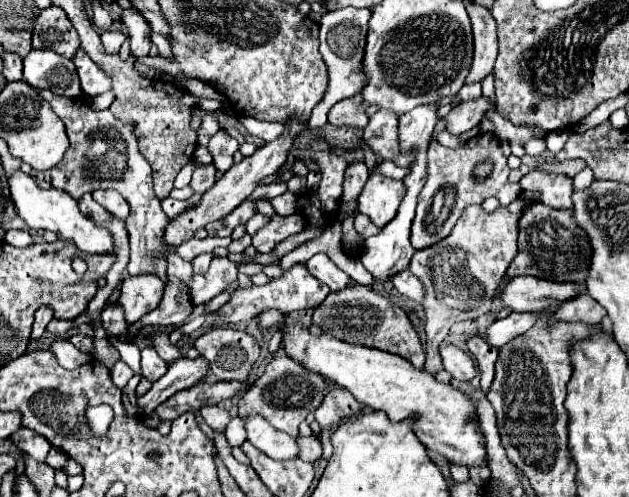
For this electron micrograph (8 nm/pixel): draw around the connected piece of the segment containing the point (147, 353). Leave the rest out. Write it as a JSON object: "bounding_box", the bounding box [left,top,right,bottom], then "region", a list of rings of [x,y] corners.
{"bounding_box":[142,347,168,381],"region":[[[144,347],[142,349],[142,375],[148,381],[160,379],[166,373],[166,369],[168,369],[168,363],[158,357],[154,347]]]}

